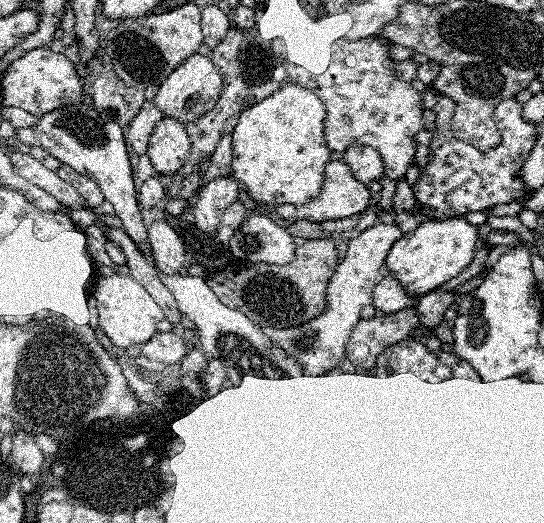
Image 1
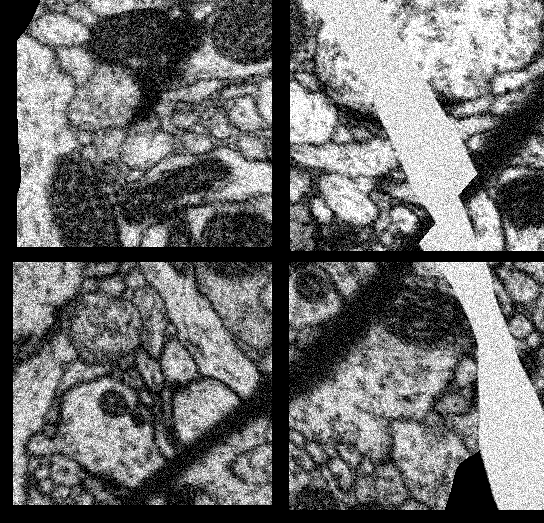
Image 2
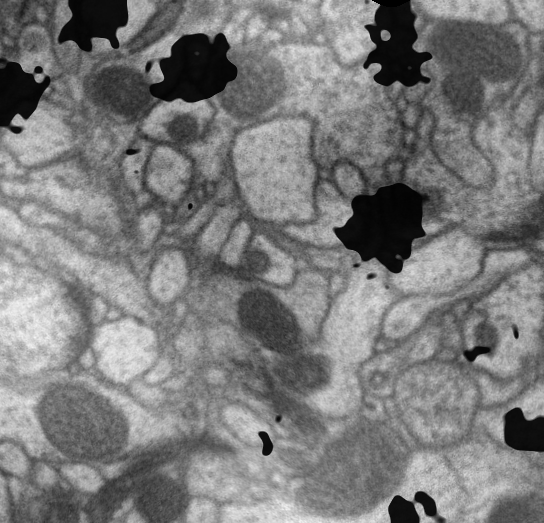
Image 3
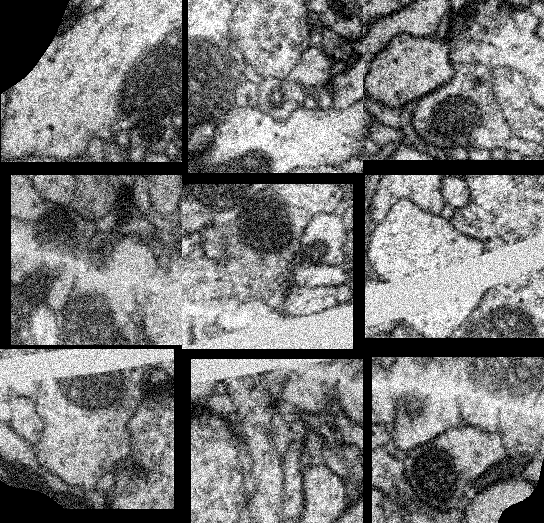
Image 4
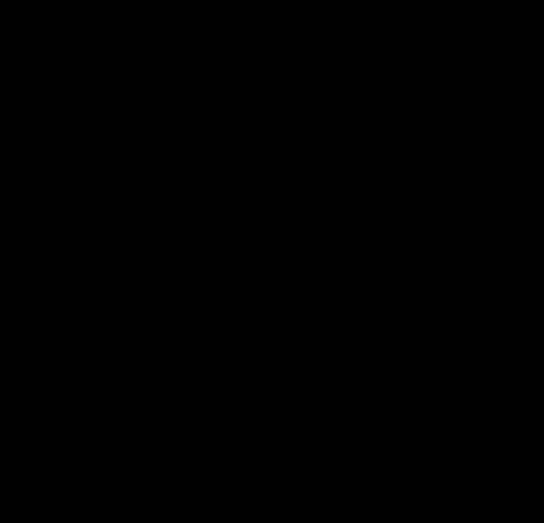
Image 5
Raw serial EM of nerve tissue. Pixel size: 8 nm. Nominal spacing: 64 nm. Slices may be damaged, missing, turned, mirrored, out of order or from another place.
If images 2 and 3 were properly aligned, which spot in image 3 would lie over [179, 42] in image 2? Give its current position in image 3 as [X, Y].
[138, 461]

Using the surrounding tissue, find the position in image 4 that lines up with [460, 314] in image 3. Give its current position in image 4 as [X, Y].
[356, 41]

